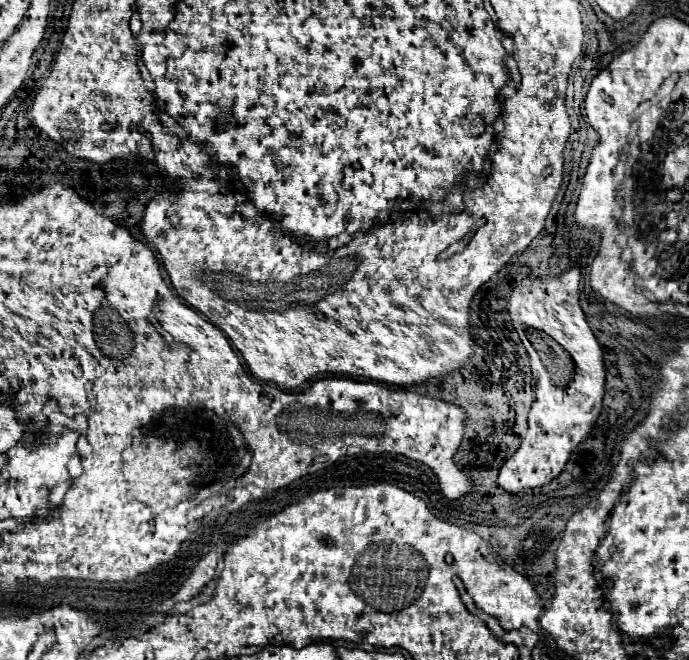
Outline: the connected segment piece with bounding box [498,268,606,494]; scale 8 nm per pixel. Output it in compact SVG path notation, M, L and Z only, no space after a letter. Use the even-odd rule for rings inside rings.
M572 268L558 278L524 278L510 294L508 312L512 320L516 320L514 328L520 330L518 334L530 354L532 386L536 392L528 414L528 434L514 456L502 464L498 476L498 484L506 492L516 494L526 488L550 484L558 478L572 452L590 438L602 412L606 366L604 348L590 330L578 304L578 268ZM528 328L534 328L548 338L530 340Z

